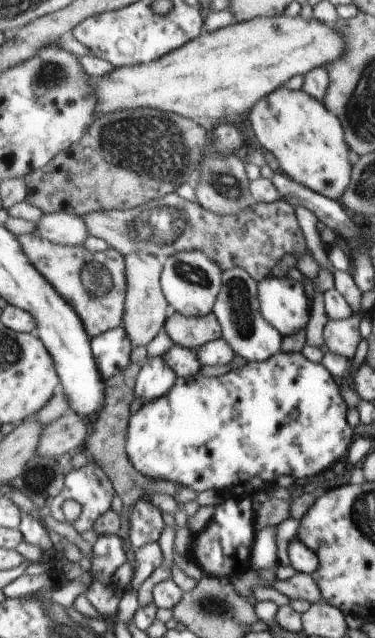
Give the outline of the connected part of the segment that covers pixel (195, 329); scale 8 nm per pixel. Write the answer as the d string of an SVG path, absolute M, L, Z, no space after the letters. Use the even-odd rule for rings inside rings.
M175 311L168 318L165 329L174 344L193 350L223 338L223 329L215 314L205 317L187 317Z

